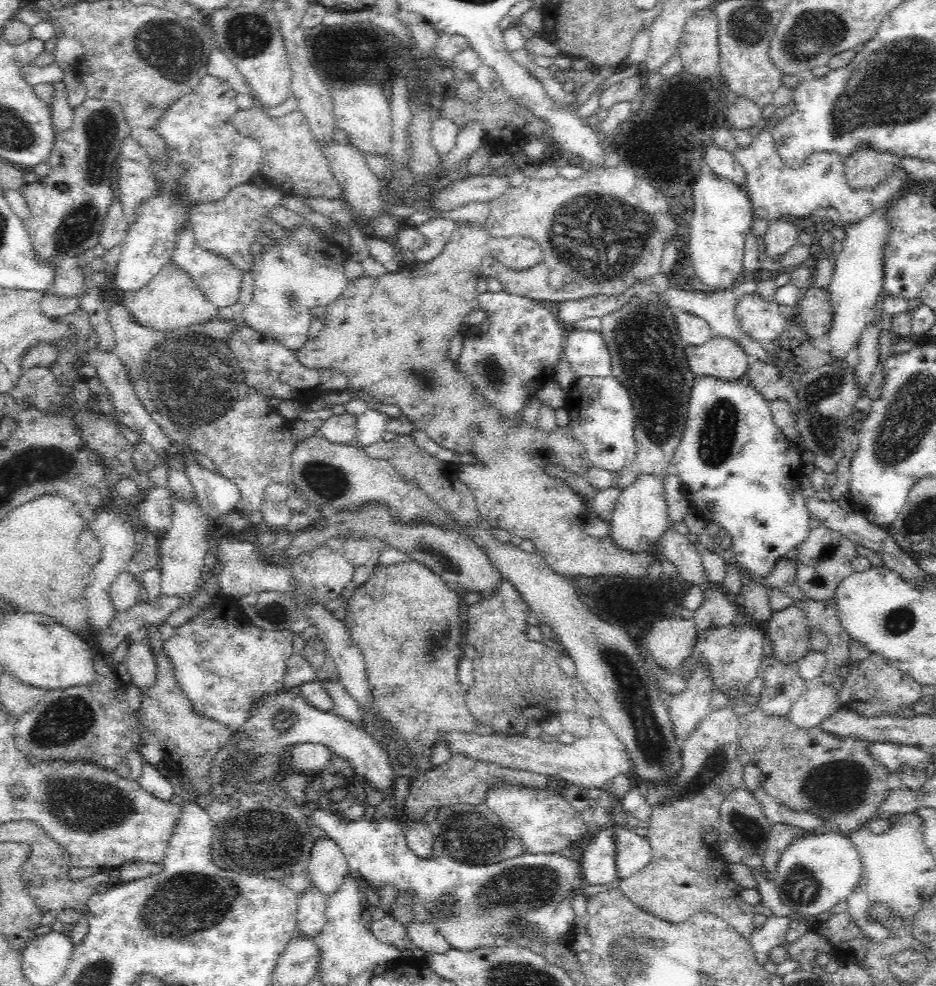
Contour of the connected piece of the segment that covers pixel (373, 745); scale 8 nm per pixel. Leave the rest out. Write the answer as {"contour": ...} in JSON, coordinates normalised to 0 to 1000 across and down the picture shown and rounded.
{"contour":[[[308,700],[306,703],[286,706],[274,720],[271,724],[267,726],[256,739],[262,742],[262,747],[256,751],[253,757],[253,761],[260,761],[260,763],[272,763],[275,768],[270,773],[270,784],[268,789],[270,791],[286,791],[299,781],[299,765],[308,760],[310,755],[325,755],[325,753],[331,753],[333,755],[345,755],[349,757],[355,764],[365,767],[374,773],[378,779],[379,787],[387,788],[391,795],[395,794],[402,802],[408,804],[410,811],[418,812],[422,806],[422,783],[418,778],[415,764],[411,762],[411,758],[402,751],[394,742],[389,738],[385,738],[378,733],[371,731],[363,726],[357,725],[354,722],[343,722],[333,716],[330,716],[322,707],[314,706]]]}

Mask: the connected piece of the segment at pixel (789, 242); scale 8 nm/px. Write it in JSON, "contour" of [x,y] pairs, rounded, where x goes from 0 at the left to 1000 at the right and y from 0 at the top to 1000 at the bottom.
{"contour":[[[840,221],[822,224],[818,239],[813,242],[815,259],[823,262],[835,260],[840,254],[851,247],[853,230]]]}

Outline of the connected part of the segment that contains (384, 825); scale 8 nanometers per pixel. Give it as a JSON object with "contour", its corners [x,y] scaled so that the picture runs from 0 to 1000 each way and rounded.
{"contour":[[[338,820],[333,823],[331,828],[332,834],[338,836],[340,840],[344,840],[347,846],[351,848],[361,859],[364,861],[364,864],[368,866],[368,869],[371,874],[371,884],[376,887],[381,888],[387,897],[391,897],[400,900],[401,902],[406,903],[408,899],[417,898],[423,901],[424,910],[427,906],[436,907],[440,911],[439,924],[440,932],[434,935],[434,939],[438,939],[440,936],[457,936],[464,938],[466,943],[472,947],[472,949],[480,955],[481,961],[494,966],[506,966],[507,963],[513,963],[514,961],[524,961],[524,960],[537,960],[541,958],[548,959],[551,955],[554,955],[556,952],[566,952],[568,954],[575,954],[575,956],[600,956],[609,958],[609,955],[612,953],[612,938],[615,931],[615,926],[611,917],[611,910],[613,904],[624,905],[624,901],[628,898],[622,888],[621,875],[611,869],[605,869],[600,866],[569,866],[560,864],[556,867],[544,868],[541,872],[528,876],[496,876],[487,873],[481,868],[468,867],[466,869],[459,869],[457,871],[451,871],[442,864],[438,863],[438,860],[435,859],[432,850],[432,843],[427,840],[427,837],[419,832],[413,830],[406,830],[406,832],[370,832],[365,830],[364,827],[355,825],[351,820]]]}

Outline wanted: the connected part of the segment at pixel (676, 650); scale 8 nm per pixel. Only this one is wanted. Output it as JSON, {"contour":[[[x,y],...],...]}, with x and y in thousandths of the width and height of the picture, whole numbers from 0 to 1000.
{"contour":[[[709,627],[701,631],[686,653],[705,677],[729,682],[730,673],[740,665],[746,649],[743,632],[731,627]]]}

